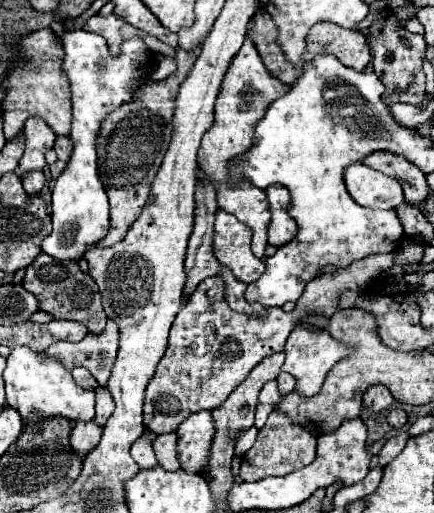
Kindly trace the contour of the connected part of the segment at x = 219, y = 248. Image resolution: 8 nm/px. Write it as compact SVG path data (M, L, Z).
M224 211L216 213L214 255L244 283L256 281L266 269L264 261L254 257L254 253L250 251L250 237L252 231L248 229L248 225L240 223L236 217Z

